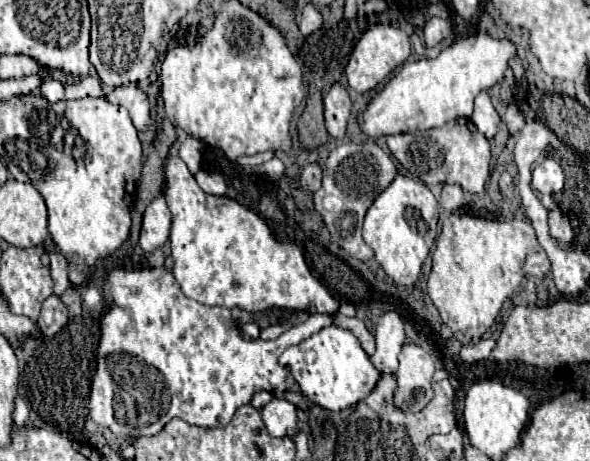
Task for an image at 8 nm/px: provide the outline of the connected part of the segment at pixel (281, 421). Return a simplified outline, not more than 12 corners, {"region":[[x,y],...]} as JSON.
{"region":[[273,399],[261,409],[271,437],[293,437],[295,405]]}

